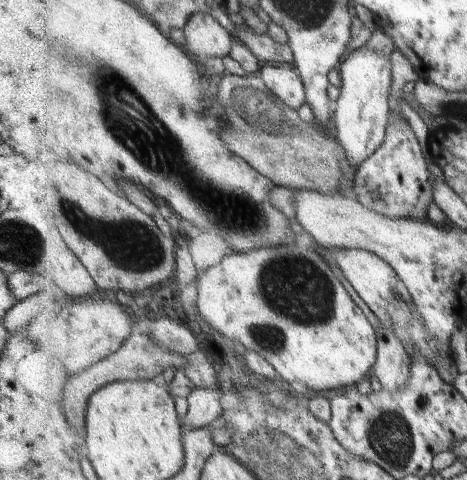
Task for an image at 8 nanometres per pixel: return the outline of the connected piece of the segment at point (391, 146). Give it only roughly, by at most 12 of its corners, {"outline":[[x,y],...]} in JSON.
{"outline":[[390,124],[353,192],[385,216],[425,220],[429,166],[411,126]]}

